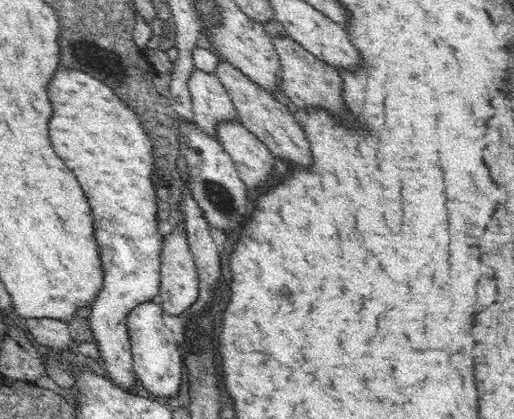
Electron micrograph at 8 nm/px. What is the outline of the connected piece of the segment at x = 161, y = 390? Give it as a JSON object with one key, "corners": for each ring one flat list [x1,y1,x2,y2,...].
{"corners":[[145,301,136,305,129,312,126,318,128,332,130,335,130,348,132,349,132,362,135,371,139,373,141,385,153,393,163,395,164,398,171,398,177,394,179,384,184,375,183,361,181,360,180,342,175,338,174,333,163,322,163,308,161,304,152,301]]}

